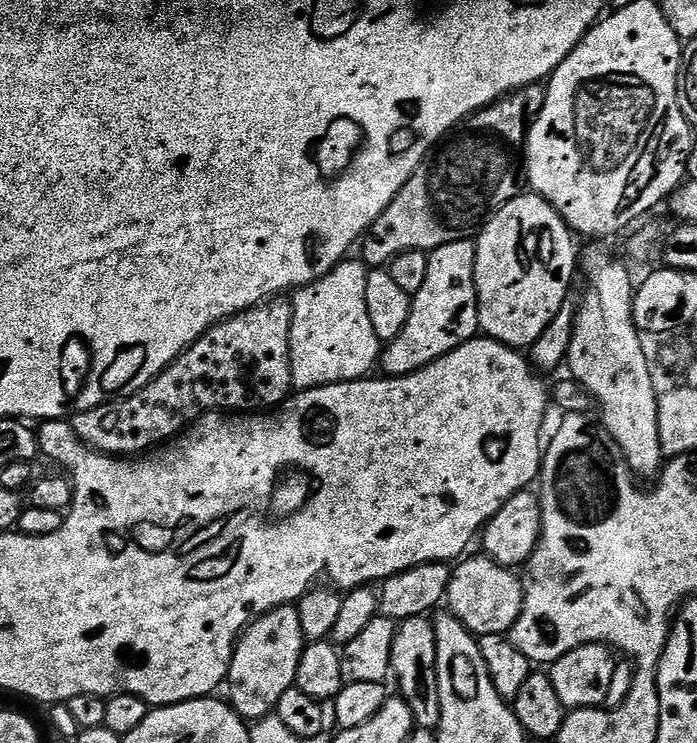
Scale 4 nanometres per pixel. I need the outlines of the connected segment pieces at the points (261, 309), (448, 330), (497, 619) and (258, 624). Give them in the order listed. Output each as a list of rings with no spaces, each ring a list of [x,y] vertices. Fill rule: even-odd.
[[[272,298],[263,304],[257,304],[254,308],[247,308],[245,312],[239,312],[237,316],[229,316],[220,324],[216,324],[206,334],[197,338],[190,347],[178,357],[175,362],[162,374],[158,374],[142,390],[138,390],[129,396],[121,396],[119,400],[110,400],[106,404],[99,404],[97,408],[91,408],[85,412],[77,412],[71,417],[72,429],[77,436],[97,452],[106,452],[110,456],[132,458],[137,454],[147,453],[149,450],[171,441],[172,437],[183,432],[192,421],[213,410],[272,410],[284,403],[293,391],[292,367],[290,366],[290,330],[292,329],[292,306],[287,299]]]
[[[458,238],[429,255],[426,282],[422,290],[412,296],[410,318],[402,326],[398,338],[387,341],[378,361],[384,376],[405,376],[425,368],[438,358],[450,354],[460,344],[473,339],[480,332],[476,305],[476,242],[472,238]]]
[[[483,554],[471,556],[461,559],[452,568],[446,597],[447,609],[452,615],[458,617],[477,638],[511,633],[512,627],[516,625],[516,619],[522,614],[526,595],[526,588],[521,577],[519,580],[513,569],[503,568],[501,564],[488,556]]]
[[[283,604],[281,608],[272,608],[255,617],[241,632],[228,667],[226,700],[232,709],[248,722],[259,722],[265,716],[273,715],[278,698],[295,685],[305,643],[302,622],[295,606]]]

